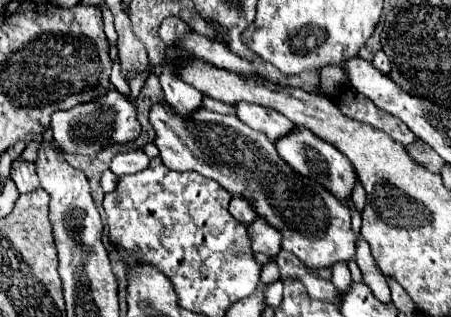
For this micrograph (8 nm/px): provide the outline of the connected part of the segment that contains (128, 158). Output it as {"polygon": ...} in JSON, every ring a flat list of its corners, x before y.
{"polygon":[[135,149,135,151,127,151,127,153,115,155,113,161,111,161,111,165,109,165,109,169,117,177,123,177,127,173,139,173,147,165,149,165,149,157,141,149]]}

